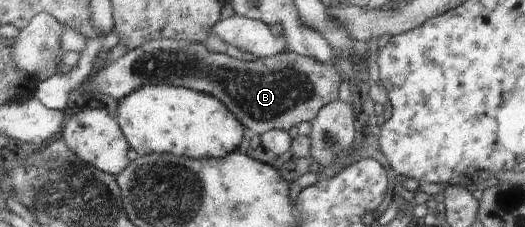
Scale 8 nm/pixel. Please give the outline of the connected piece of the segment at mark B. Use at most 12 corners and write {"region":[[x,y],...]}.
{"region":[[162,38],[92,72],[121,101],[145,85],[218,98],[261,135],[312,122],[344,77],[289,50],[247,62]]}

